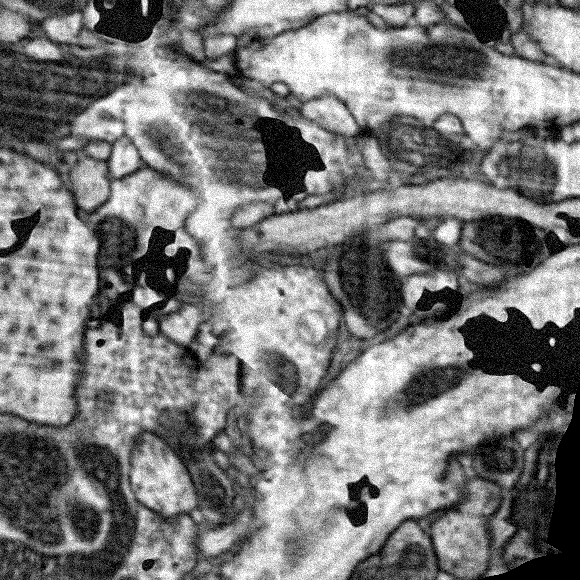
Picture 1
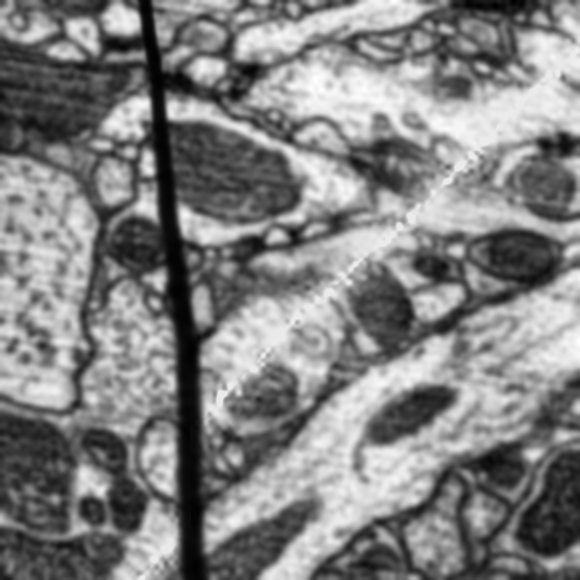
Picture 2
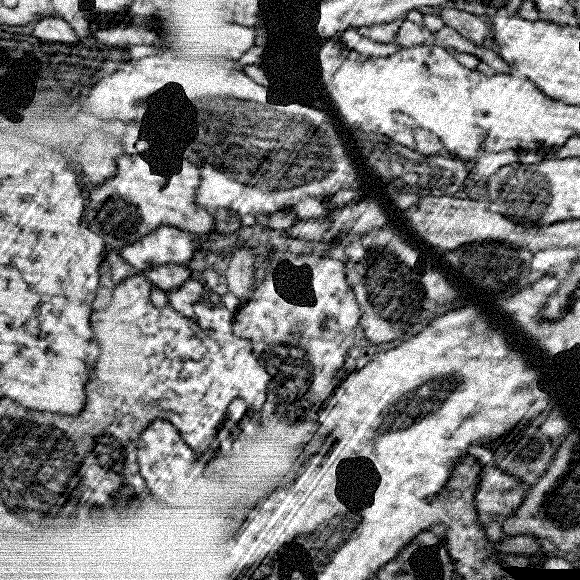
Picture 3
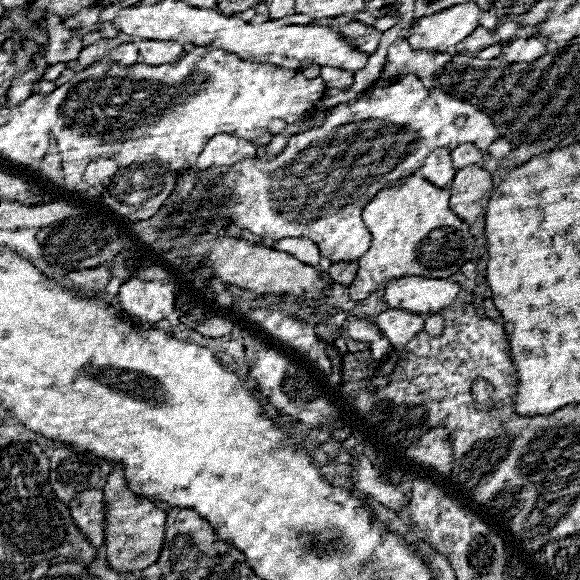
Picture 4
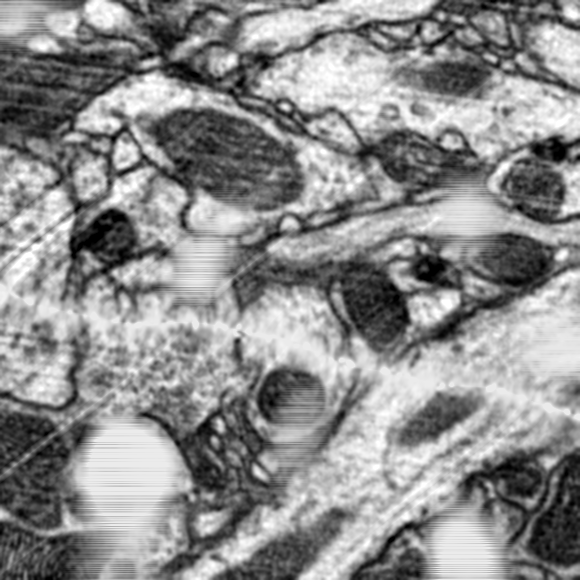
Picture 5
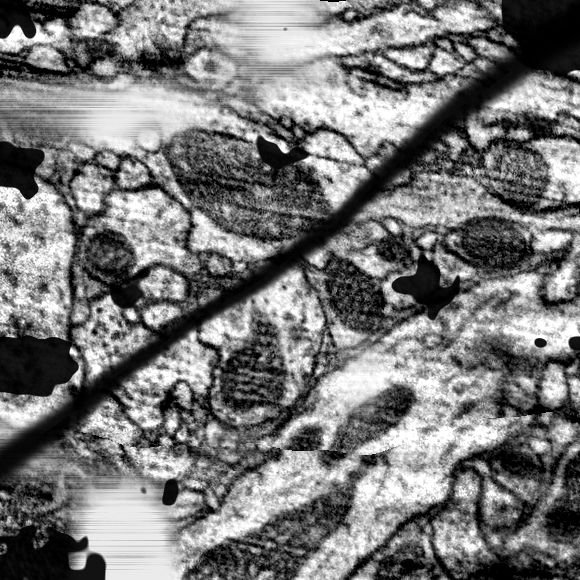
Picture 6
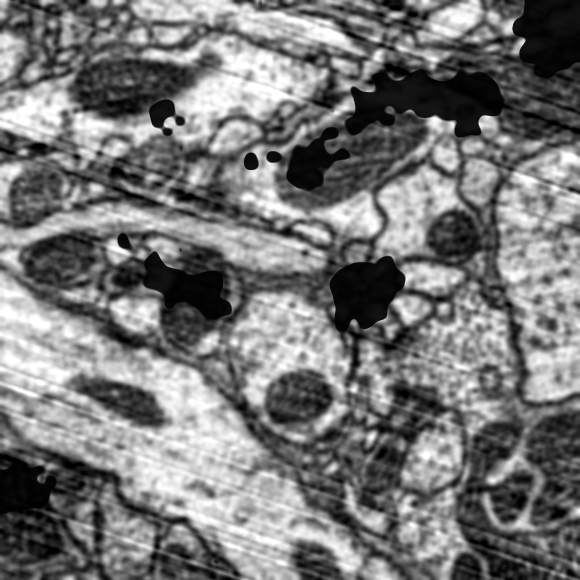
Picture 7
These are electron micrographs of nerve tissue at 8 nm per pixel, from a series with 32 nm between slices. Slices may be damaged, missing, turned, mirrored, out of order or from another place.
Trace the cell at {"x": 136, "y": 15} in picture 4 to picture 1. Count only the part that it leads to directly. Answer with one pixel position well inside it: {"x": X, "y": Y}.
{"x": 268, "y": 14}

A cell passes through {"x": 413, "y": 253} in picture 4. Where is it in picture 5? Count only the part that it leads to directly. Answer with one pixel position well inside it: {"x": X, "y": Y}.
{"x": 143, "y": 214}

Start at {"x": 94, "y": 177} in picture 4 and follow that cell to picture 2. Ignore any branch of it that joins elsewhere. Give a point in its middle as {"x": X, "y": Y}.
{"x": 447, "y": 153}

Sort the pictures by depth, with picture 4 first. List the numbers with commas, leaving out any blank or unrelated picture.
4, 7, 1, 5, 2, 3, 6

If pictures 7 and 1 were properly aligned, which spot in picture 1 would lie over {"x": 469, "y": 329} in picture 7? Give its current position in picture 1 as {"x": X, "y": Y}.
{"x": 124, "y": 350}

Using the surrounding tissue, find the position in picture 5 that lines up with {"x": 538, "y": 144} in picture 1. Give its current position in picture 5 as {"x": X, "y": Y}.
{"x": 542, "y": 163}

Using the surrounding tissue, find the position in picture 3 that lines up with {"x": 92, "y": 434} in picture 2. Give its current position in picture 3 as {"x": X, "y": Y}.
{"x": 96, "y": 435}

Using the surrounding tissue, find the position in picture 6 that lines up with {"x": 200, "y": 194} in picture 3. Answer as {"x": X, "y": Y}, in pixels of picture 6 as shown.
{"x": 193, "y": 238}

